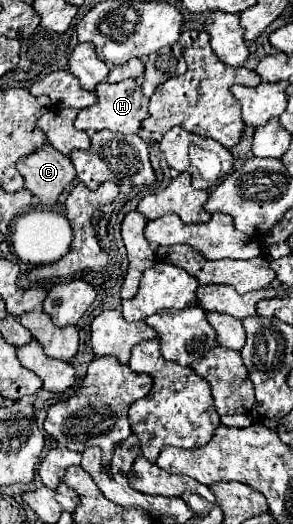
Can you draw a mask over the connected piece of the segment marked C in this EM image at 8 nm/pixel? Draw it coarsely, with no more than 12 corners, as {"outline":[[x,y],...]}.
{"outline":[[49,143],[17,161],[41,205],[75,179],[69,157]]}

